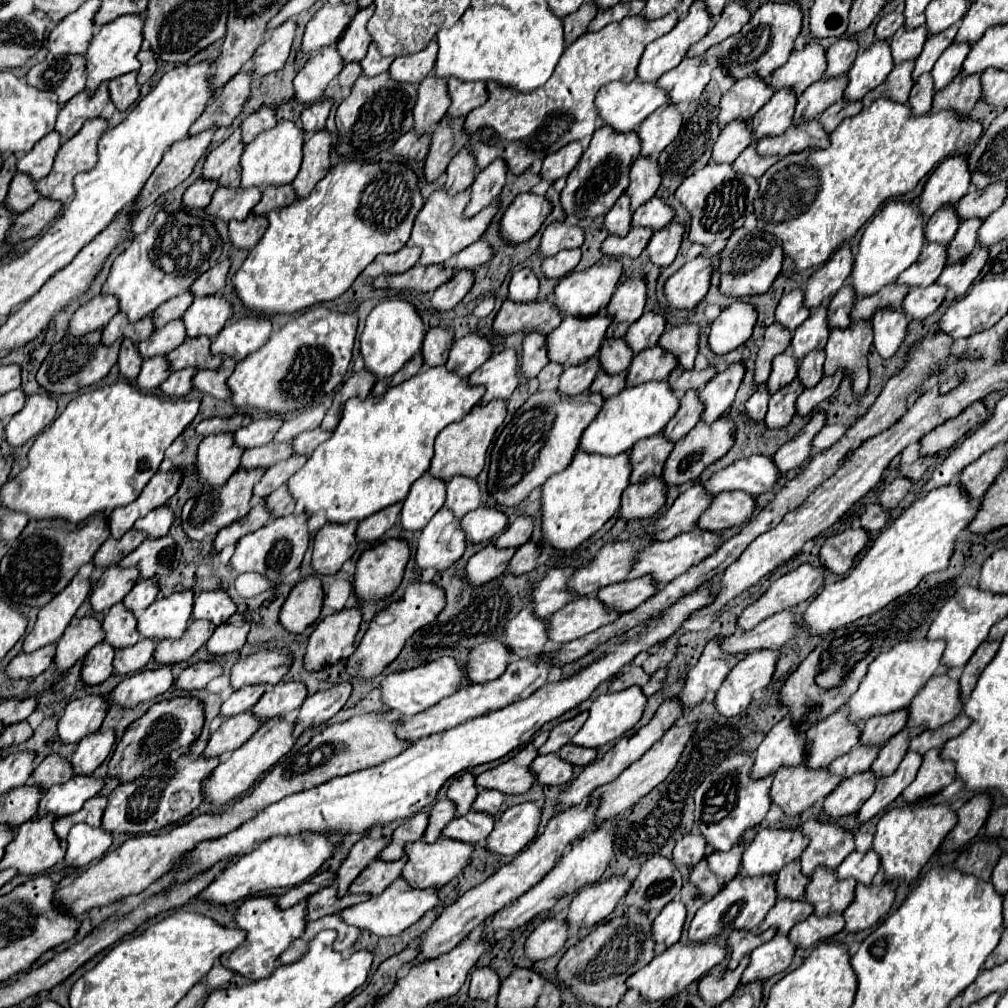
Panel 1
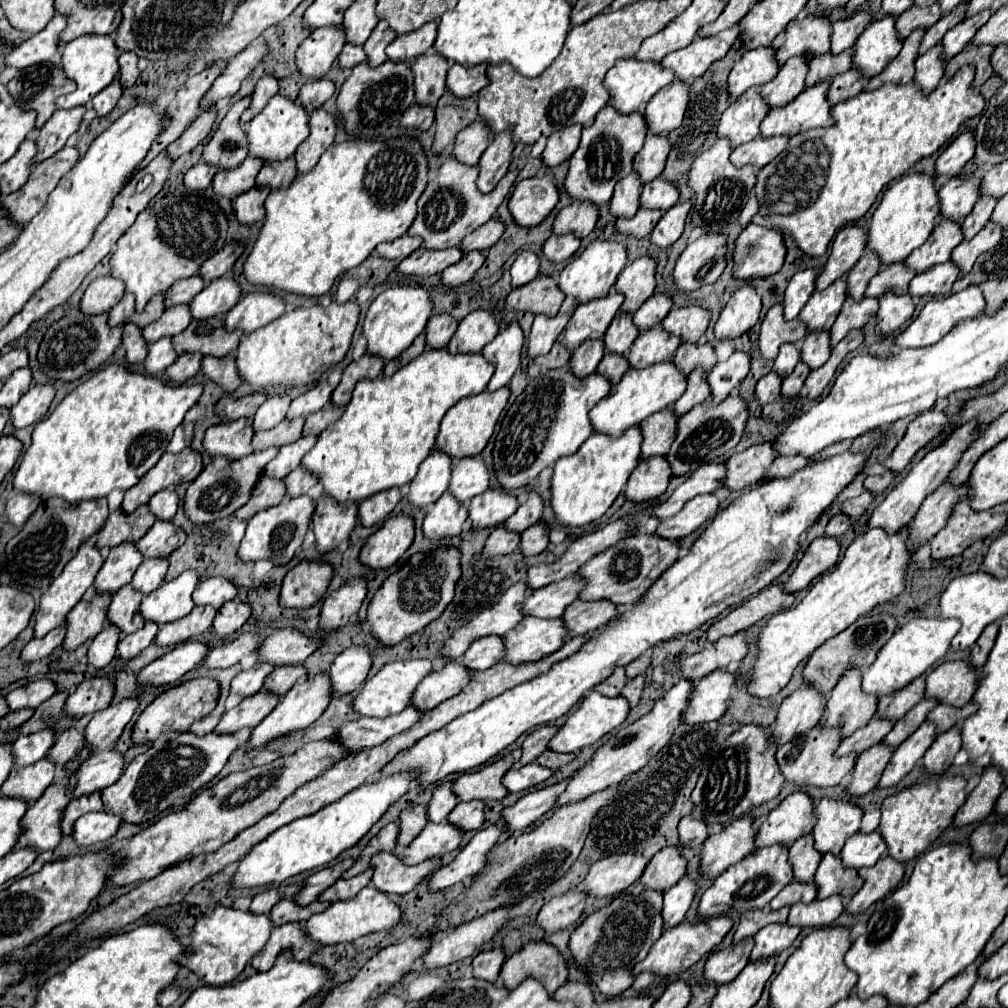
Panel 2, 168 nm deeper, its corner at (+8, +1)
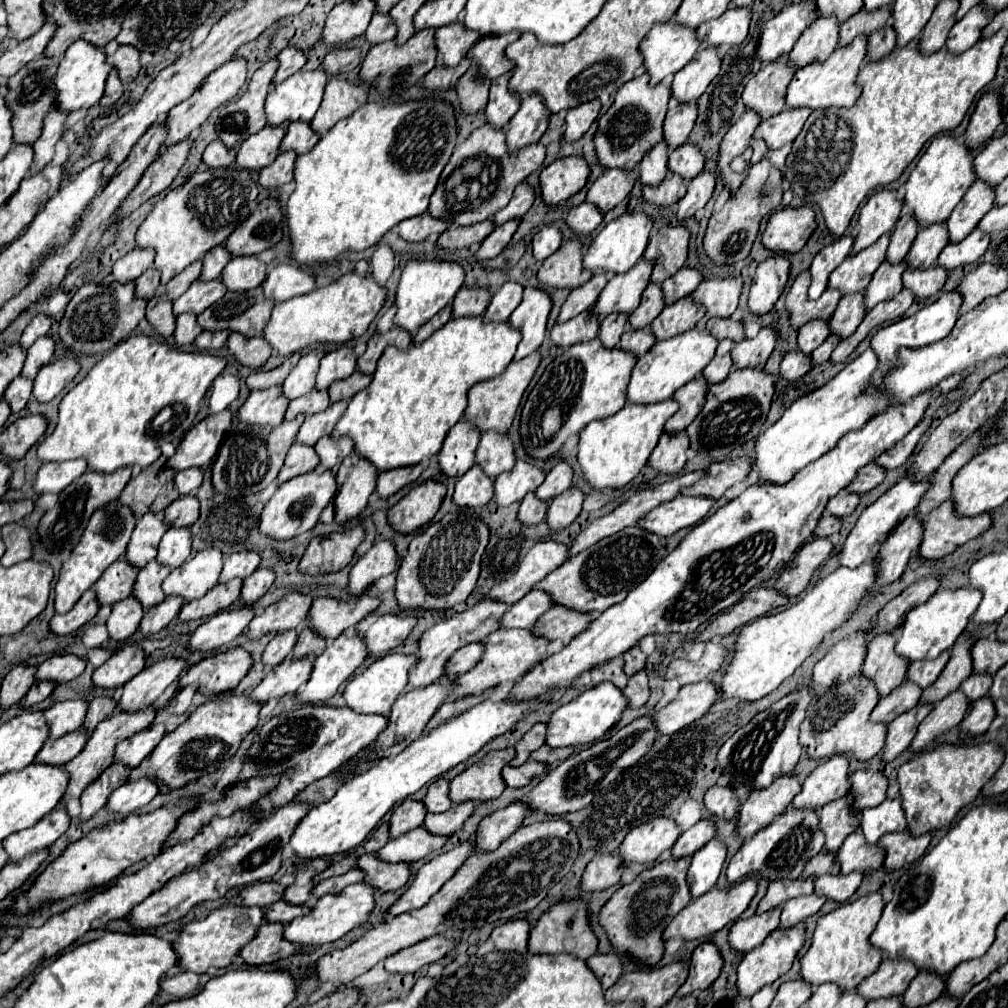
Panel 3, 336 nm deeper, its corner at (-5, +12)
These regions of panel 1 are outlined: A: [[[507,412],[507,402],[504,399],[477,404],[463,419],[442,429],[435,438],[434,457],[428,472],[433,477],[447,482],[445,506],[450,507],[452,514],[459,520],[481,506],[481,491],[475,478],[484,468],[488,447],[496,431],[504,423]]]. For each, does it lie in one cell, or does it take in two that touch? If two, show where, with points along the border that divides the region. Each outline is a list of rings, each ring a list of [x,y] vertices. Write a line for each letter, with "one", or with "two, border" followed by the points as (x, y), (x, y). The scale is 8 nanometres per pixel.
A: two, border (474, 478), (465, 474), (457, 474), (447, 482)

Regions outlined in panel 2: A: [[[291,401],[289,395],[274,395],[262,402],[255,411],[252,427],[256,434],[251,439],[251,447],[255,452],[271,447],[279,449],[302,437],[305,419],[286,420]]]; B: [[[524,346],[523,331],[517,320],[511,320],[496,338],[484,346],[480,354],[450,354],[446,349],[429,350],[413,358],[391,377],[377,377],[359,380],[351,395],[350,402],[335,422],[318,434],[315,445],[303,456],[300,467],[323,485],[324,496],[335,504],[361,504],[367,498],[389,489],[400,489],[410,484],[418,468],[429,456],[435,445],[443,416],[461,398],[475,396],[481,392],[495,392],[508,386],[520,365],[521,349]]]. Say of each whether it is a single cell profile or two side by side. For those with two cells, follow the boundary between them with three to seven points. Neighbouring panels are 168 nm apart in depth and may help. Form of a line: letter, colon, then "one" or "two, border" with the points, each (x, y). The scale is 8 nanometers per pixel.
A: two, border (285, 419), (269, 429), (256, 433)
B: two, border (480, 352), (481, 356), (493, 367), (486, 388)

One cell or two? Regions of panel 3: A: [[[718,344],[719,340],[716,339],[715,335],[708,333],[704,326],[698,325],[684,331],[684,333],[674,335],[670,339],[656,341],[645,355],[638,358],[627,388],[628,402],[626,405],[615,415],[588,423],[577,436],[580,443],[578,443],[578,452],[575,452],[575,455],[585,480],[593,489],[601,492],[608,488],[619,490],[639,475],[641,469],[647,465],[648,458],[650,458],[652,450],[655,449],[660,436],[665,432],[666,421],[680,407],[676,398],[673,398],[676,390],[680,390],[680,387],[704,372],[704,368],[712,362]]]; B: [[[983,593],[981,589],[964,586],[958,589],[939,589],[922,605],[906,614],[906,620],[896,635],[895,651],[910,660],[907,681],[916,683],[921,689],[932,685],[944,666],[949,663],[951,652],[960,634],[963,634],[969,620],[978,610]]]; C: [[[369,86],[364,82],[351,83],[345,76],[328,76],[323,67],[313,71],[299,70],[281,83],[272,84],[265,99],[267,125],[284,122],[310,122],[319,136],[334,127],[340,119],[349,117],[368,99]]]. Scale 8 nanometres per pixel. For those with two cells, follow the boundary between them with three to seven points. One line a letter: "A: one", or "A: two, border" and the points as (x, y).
A: two, border (672, 398), (644, 404), (628, 402)
B: two, border (948, 650), (945, 649), (934, 658), (918, 659), (910, 662)
C: two, border (329, 76), (323, 88), (319, 107), (310, 119), (310, 122)

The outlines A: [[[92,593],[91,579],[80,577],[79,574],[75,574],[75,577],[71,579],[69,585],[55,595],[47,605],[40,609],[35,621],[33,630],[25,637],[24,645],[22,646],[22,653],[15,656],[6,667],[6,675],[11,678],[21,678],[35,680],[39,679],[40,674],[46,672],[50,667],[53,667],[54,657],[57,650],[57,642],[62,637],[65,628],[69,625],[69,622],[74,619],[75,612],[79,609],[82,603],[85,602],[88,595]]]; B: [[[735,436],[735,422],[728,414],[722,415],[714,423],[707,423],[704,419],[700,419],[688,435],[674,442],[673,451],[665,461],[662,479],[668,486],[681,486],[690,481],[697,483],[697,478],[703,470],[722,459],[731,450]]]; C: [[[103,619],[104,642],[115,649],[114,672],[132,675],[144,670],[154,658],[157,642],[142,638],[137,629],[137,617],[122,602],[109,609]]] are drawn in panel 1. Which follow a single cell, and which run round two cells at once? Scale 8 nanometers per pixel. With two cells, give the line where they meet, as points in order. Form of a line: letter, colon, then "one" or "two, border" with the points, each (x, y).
A: two, border (56, 642), (51, 642), (30, 652), (23, 652)
B: one
C: two, border (142, 638), (133, 644), (115, 650)

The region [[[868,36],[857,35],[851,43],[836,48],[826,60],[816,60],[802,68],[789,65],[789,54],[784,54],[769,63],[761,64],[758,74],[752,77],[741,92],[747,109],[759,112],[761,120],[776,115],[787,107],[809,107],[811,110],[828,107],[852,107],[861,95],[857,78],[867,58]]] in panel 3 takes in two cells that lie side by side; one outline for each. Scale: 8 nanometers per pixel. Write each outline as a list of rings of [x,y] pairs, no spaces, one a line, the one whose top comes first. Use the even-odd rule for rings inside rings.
[[[857,35],[851,43],[836,48],[826,60],[816,60],[802,68],[797,68],[787,88],[787,107],[809,107],[811,110],[828,107],[852,107],[861,95],[857,78],[861,66],[867,58],[868,36]]]
[[[789,54],[761,64],[758,74],[752,77],[744,92],[741,92],[746,108],[759,112],[761,120],[784,109],[787,88],[795,70],[789,65]]]

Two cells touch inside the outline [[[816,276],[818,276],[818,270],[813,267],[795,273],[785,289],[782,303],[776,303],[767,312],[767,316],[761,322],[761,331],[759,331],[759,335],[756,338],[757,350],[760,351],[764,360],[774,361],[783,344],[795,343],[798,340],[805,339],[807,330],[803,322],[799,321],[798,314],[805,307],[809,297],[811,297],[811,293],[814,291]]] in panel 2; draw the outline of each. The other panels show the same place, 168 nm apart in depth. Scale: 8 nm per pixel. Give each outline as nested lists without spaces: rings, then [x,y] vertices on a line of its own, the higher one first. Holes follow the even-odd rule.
[[[809,267],[795,273],[789,280],[782,300],[784,320],[798,319],[799,312],[805,307],[814,291],[816,276],[818,276],[818,270]]]
[[[782,303],[769,309],[760,329],[756,338],[757,350],[768,361],[774,361],[783,344],[795,343],[807,335],[806,327],[799,319],[784,320]]]

